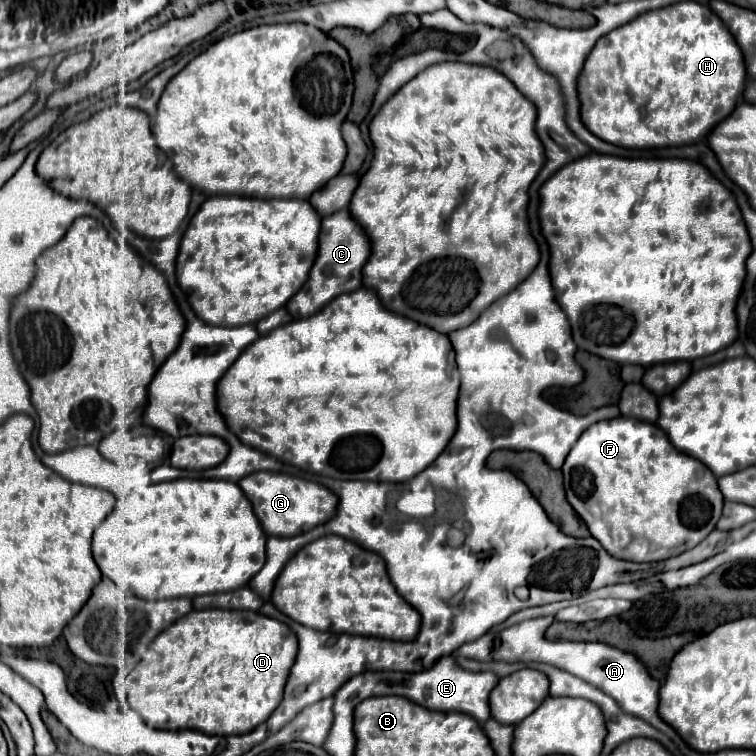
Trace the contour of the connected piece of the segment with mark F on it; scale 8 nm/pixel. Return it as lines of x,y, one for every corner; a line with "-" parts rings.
632,417
606,419
586,429
568,453
562,473
566,497
576,513
586,521
592,537
598,539
612,557
636,563
662,561
694,549
716,529
724,507
718,479
702,461
680,453
658,425
636,421

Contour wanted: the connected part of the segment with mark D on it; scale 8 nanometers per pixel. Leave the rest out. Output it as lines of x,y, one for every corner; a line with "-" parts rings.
204,609
190,611
162,631
130,673
128,703
150,727
198,729
212,735
242,735
264,723
280,705
288,673
296,661
298,639
294,631
258,611

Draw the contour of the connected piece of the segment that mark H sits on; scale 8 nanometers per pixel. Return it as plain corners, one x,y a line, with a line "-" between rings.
684,1
676,3
672,7
662,7
656,11
642,13
634,21
610,31
604,35
592,53
588,55
588,61
578,77
578,93
580,93
580,105
582,105
582,121
588,125
588,129
598,135
600,139
620,145
620,147
630,147
630,149
648,149
648,147
672,147
672,145
688,145
696,143
702,137
708,137
710,131
724,119
732,109
738,105
738,101
744,97
746,89
746,69
744,69
744,57
740,57
740,49
736,49
736,43
732,41
732,33
724,29
724,23
716,13
708,9
708,5
702,5
698,1

